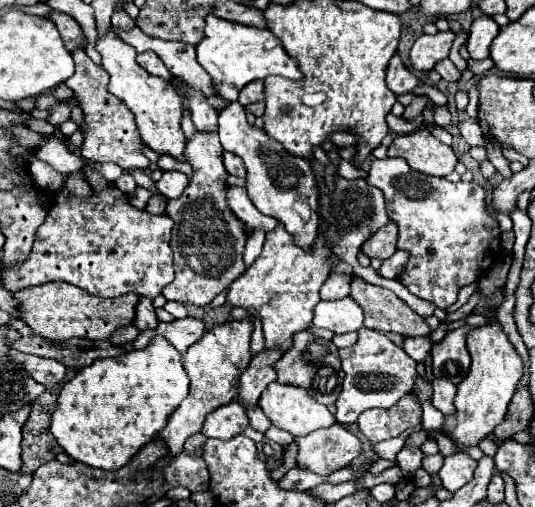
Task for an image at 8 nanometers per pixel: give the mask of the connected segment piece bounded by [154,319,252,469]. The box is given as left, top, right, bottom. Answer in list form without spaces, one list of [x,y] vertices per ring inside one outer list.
[[[228,321],[224,325],[216,325],[210,333],[206,333],[200,341],[188,347],[188,351],[182,355],[184,371],[190,377],[190,393],[182,401],[182,405],[168,417],[168,425],[164,431],[160,431],[158,439],[166,441],[168,455],[162,457],[154,467],[164,469],[172,463],[172,457],[182,453],[182,445],[188,437],[200,433],[202,423],[208,413],[212,413],[216,407],[228,405],[238,395],[238,377],[246,371],[250,363],[250,335],[252,335],[252,321]]]

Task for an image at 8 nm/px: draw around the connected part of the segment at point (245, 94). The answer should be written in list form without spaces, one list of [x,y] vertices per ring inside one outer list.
[[[252,81],[250,85],[246,85],[238,97],[238,101],[242,105],[248,105],[248,103],[256,103],[256,101],[262,101],[264,99],[264,85],[262,81]]]

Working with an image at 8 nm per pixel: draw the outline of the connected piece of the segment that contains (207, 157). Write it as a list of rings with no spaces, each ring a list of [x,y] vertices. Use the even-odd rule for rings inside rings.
[[[196,133],[186,143],[184,157],[192,165],[194,173],[186,191],[166,205],[166,215],[174,221],[170,247],[174,251],[176,271],[174,281],[162,291],[168,301],[204,307],[246,270],[242,259],[246,231],[244,223],[230,211],[226,201],[228,171],[222,163],[222,151],[216,133]],[[226,265],[230,265],[229,268],[226,269]]]

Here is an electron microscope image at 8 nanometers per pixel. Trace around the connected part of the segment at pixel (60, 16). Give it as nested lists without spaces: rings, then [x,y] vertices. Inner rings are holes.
[[[52,9],[52,11],[48,13],[48,19],[50,19],[50,21],[56,25],[56,29],[60,31],[62,41],[64,41],[64,45],[66,45],[68,51],[80,47],[80,43],[82,43],[82,29],[80,29],[80,25],[78,25],[68,13],[54,11],[54,9]]]

